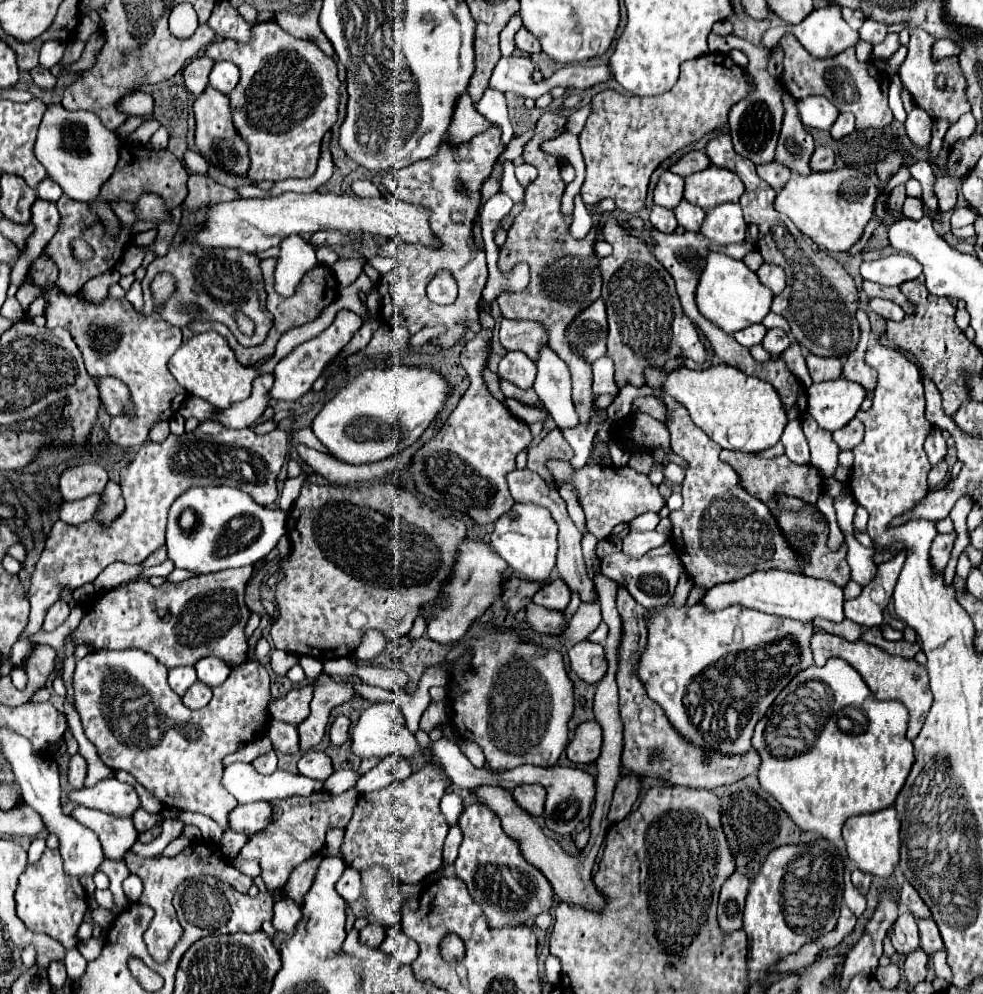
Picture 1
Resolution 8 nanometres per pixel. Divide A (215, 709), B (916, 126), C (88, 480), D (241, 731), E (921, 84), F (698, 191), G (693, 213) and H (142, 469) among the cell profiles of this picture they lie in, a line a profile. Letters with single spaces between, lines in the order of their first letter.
A D
B
C
E
F
G
H

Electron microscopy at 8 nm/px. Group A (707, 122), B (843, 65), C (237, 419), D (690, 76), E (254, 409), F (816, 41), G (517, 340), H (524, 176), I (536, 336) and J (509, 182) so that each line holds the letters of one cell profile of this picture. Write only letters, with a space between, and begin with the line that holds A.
A D
B
C E
F
G I
H
J

